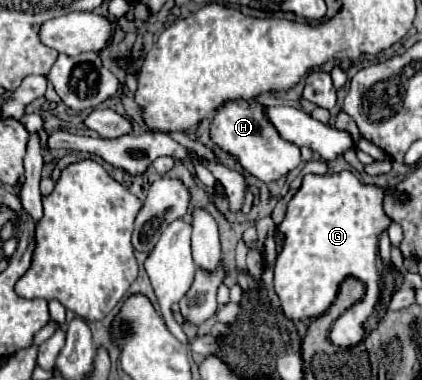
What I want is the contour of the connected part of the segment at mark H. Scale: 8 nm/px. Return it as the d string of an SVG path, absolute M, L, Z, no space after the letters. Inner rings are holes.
M236 99L236 101L226 101L214 115L210 123L210 139L226 153L238 159L242 165L244 173L254 175L256 179L264 183L278 181L280 177L288 175L292 169L298 167L300 163L300 147L282 139L280 133L274 129L274 125L268 121L264 105L246 101L246 99Z

